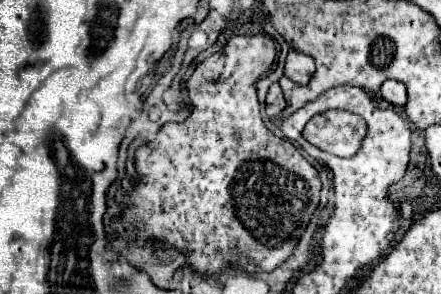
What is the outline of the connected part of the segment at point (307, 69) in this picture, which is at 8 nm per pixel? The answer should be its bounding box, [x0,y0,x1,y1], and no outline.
[285,49,315,85]

